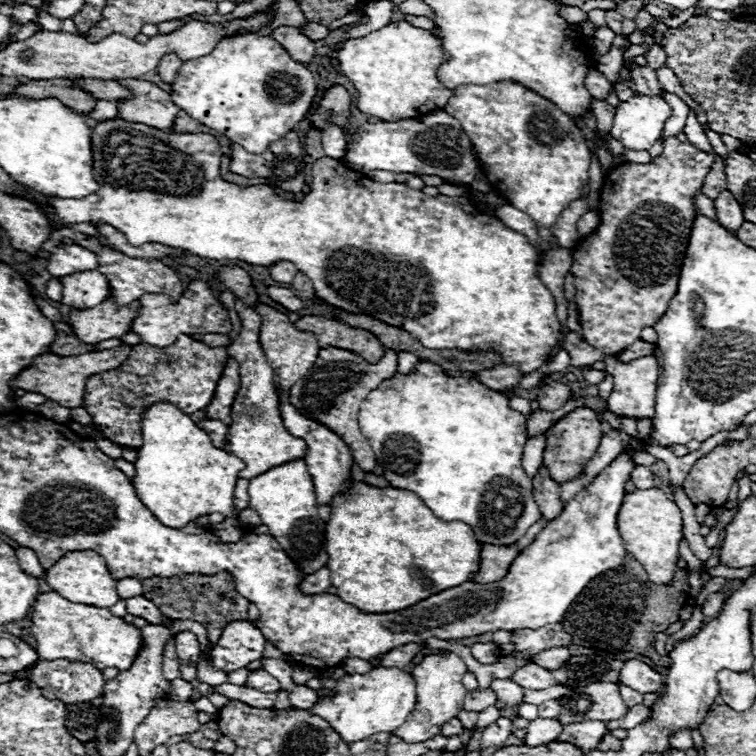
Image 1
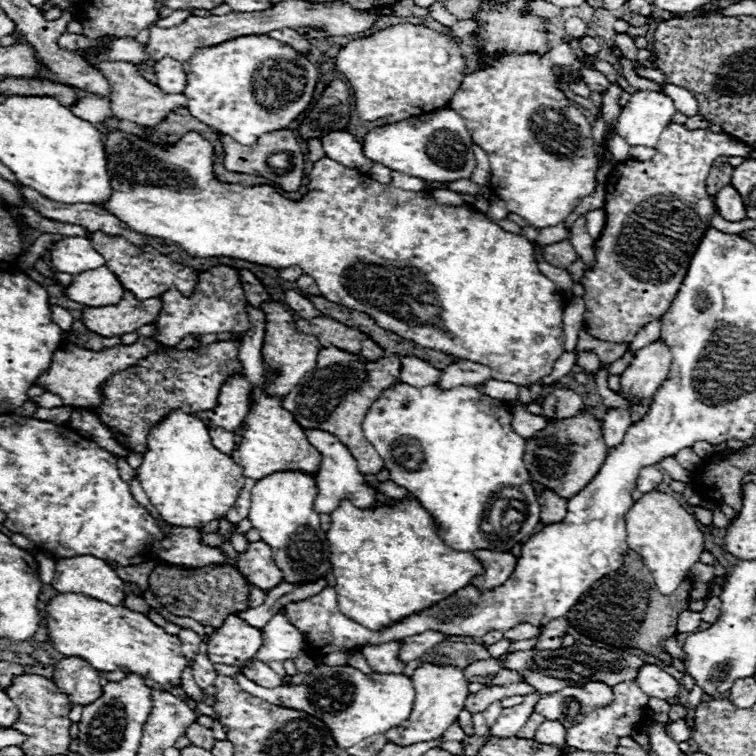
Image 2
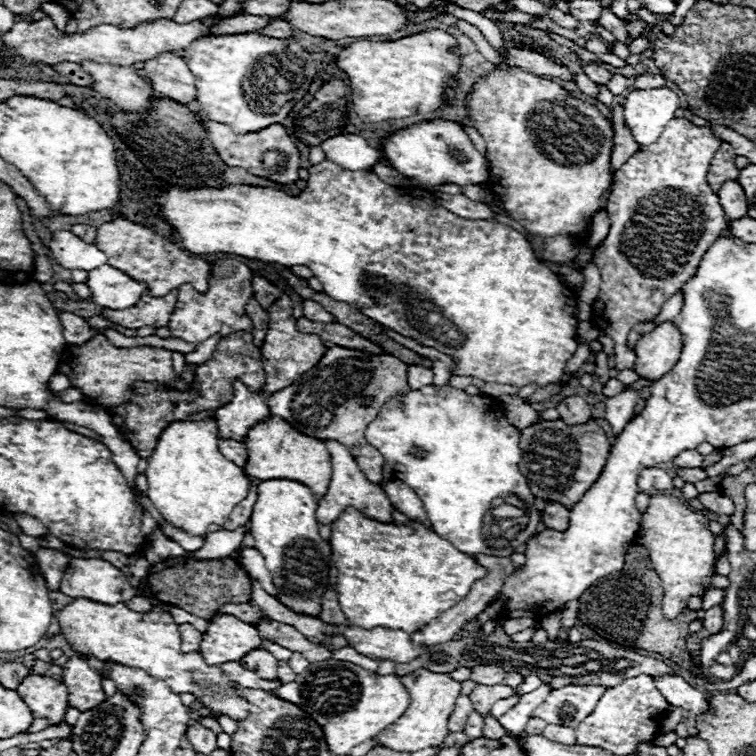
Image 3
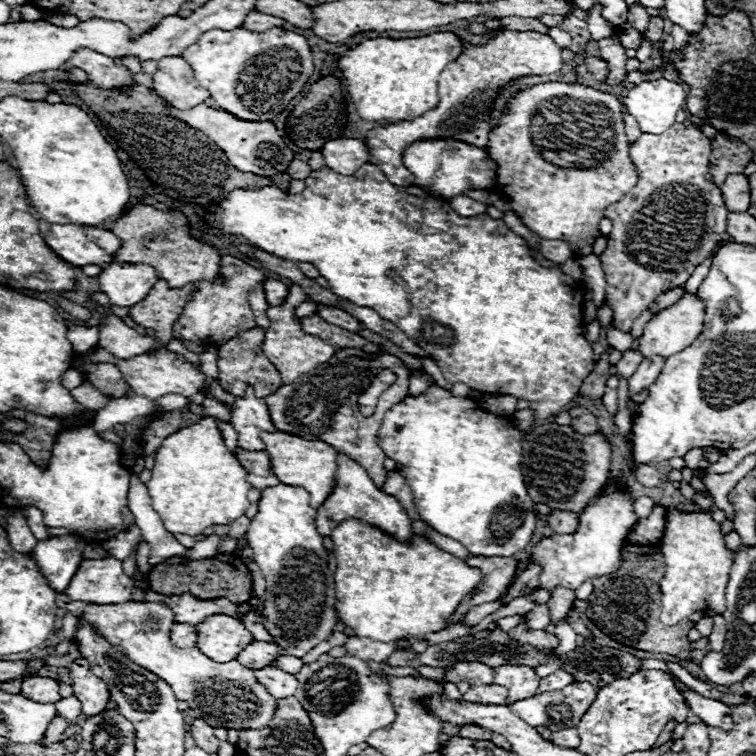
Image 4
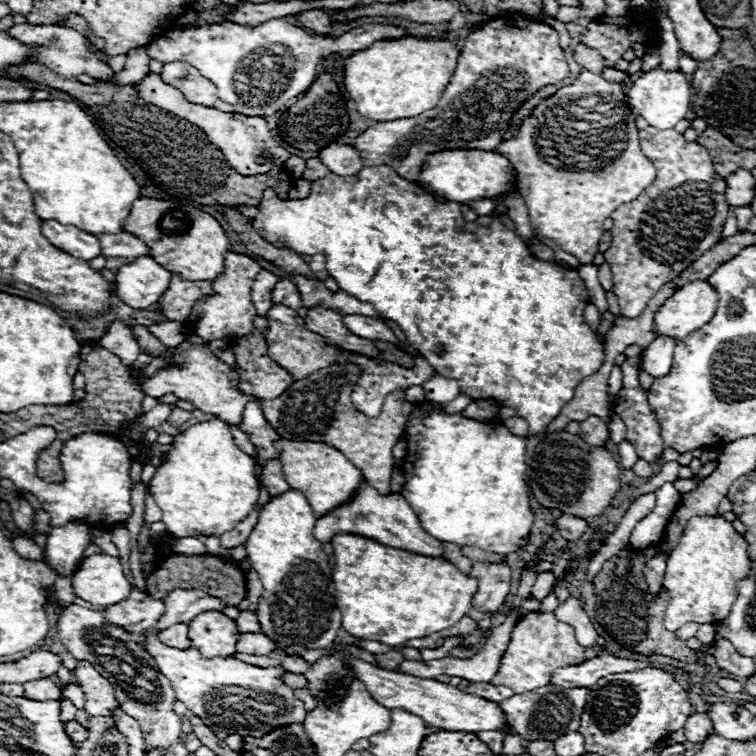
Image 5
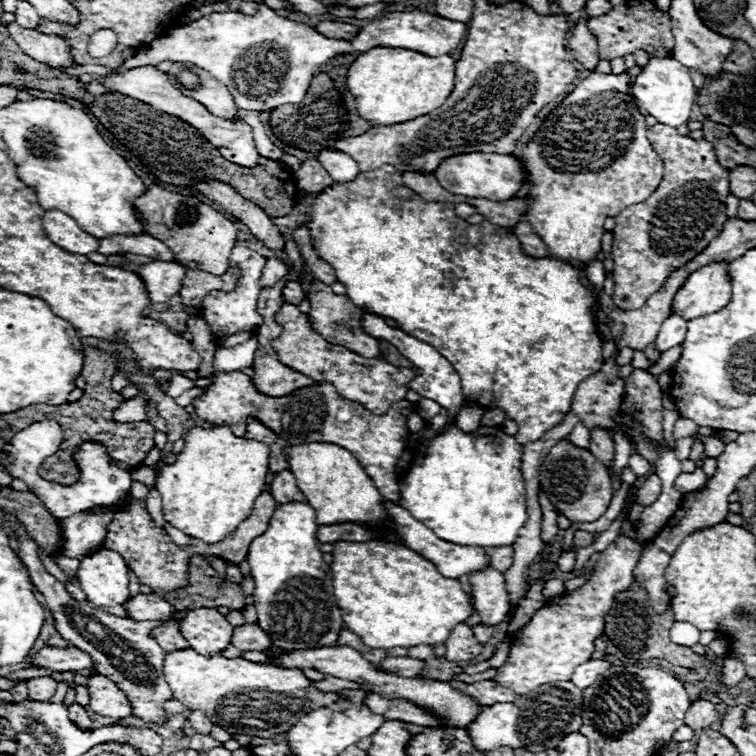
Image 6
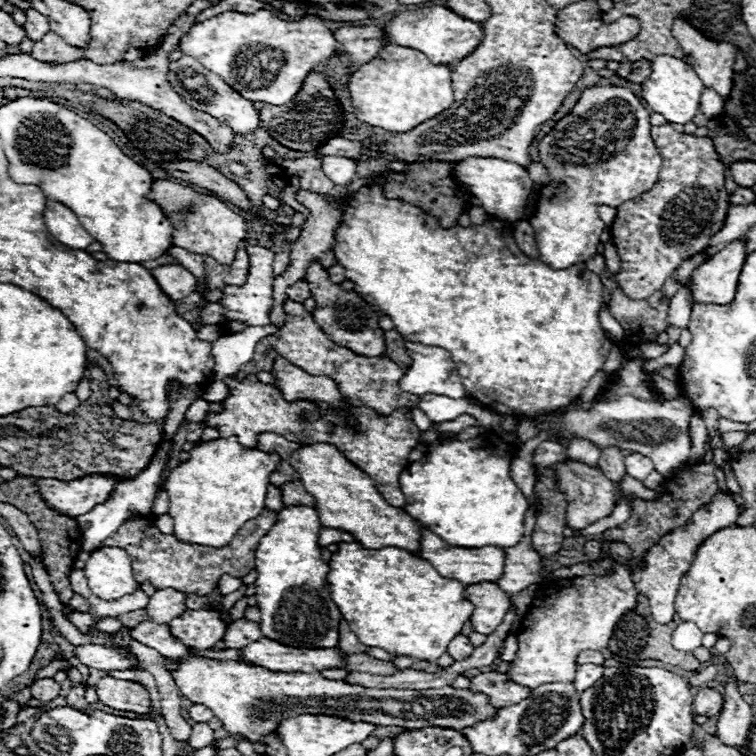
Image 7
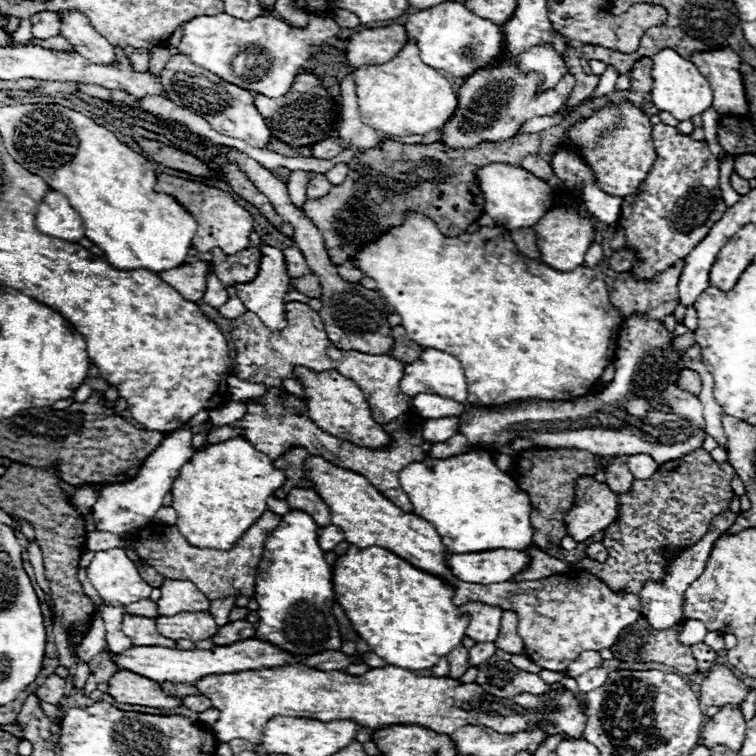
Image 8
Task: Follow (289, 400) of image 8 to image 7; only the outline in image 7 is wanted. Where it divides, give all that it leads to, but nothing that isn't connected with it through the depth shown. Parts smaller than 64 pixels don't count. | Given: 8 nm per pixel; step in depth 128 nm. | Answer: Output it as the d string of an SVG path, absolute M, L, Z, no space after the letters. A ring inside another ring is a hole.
M232 376L226 378L230 386L230 396L224 400L224 412L212 416L208 414L204 424L212 426L220 432L220 436L238 436L240 444L246 448L256 448L258 434L262 432L276 432L282 434L286 440L298 442L302 446L310 444L334 444L354 466L362 468L372 480L384 500L392 506L404 508L406 496L400 490L398 476L408 464L408 454L412 448L418 446L420 428L414 424L412 414L408 408L400 408L390 416L378 416L374 410L360 406L352 412L360 422L360 430L352 432L340 416L328 414L320 416L316 406L310 402L288 402L284 400L282 392L276 386L262 384L256 376L248 376L244 382L236 382Z

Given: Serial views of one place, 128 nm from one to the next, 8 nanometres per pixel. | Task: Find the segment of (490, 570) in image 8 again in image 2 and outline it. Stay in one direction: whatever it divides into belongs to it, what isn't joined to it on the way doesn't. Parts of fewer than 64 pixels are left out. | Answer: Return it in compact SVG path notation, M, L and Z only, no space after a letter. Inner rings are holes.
M304 430L304 434L312 442L312 446L322 454L322 464L314 478L316 486L318 486L318 498L314 502L314 510L318 510L318 514L332 514L342 500L350 500L358 508L374 508L376 490L366 484L350 450L346 450L346 446L342 446L342 442L338 442L338 438L334 438L332 434L326 434L322 430Z

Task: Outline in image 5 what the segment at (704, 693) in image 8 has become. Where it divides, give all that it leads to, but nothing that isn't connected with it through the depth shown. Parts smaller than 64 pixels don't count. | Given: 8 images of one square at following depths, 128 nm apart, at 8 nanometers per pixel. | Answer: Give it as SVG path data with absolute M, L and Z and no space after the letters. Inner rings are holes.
M706 712L690 714L690 718L686 720L686 726L684 726L684 734L686 734L686 740L688 740L688 742L702 744L702 742L712 734L710 716L708 716Z

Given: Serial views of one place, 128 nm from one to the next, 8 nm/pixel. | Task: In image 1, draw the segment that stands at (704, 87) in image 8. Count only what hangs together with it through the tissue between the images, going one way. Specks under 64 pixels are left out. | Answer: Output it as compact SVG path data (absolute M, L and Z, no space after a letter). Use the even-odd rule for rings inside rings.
M636 94L616 108L610 134L630 150L650 150L650 146L660 140L670 114L670 104L660 96Z

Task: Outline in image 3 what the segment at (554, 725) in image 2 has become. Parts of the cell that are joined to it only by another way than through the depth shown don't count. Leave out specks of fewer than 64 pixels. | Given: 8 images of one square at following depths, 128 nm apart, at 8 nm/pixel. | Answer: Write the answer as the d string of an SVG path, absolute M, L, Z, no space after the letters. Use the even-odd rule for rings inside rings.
M546 726L544 728L544 738L552 740L552 742L558 742L558 744L566 744L566 746L572 746L576 744L576 734L572 728L566 728L566 726Z

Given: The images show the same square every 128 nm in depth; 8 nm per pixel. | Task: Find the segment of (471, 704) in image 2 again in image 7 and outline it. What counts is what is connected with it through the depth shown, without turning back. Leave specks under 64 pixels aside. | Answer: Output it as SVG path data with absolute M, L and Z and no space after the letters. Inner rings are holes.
M496 670L476 674L472 678L470 690L490 696L490 704L500 706L500 708L518 704L518 702L522 702L524 698L528 698L532 694L532 690L528 686L514 684L514 680L510 680L508 674L500 674Z

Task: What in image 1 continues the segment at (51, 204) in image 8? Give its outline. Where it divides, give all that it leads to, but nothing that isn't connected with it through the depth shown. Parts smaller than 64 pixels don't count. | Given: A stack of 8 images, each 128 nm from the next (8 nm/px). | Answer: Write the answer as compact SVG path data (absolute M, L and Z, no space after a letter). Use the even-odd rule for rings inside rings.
M60 244L52 248L48 258L48 272L56 278L94 270L94 268L98 268L96 254L82 248L80 244Z

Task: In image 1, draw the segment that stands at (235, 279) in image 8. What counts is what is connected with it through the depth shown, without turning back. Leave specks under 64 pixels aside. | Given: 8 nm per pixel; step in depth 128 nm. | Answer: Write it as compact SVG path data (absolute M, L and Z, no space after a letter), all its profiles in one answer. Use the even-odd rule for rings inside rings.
M108 298L96 308L72 310L68 324L74 328L74 334L82 342L96 344L110 338L122 338L138 314L140 302L134 306L118 306L114 298Z

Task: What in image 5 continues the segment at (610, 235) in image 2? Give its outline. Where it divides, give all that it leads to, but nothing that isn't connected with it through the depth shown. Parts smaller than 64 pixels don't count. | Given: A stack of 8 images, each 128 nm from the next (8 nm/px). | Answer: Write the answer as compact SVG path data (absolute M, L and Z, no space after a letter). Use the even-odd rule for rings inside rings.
M652 126L640 130L640 148L658 168L658 176L652 186L648 186L634 202L620 206L610 218L614 220L612 246L604 252L606 262L612 268L614 294L620 304L620 314L626 318L638 316L648 300L670 280L674 280L682 270L686 270L694 260L698 260L712 244L722 236L724 220L728 214L726 202L726 180L718 178L714 172L714 162L708 150L698 142L686 142L676 130L654 130ZM626 358L622 364L622 374L624 374L624 384L618 392L618 404L616 404L616 414L624 420L626 424L626 440L636 448L638 458L656 464L656 460L662 456L662 438L660 438L660 424L654 414L654 410L648 404L648 392L640 386L638 380L638 358Z

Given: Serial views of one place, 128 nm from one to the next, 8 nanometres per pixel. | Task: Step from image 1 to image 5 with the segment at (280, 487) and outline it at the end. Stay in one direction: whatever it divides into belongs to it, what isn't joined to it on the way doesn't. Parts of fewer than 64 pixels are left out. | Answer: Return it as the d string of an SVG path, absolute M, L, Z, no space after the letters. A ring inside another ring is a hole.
M288 490L282 496L274 496L262 508L260 520L244 544L248 552L248 562L256 570L264 586L262 590L264 600L258 602L258 612L256 612L262 632L270 640L274 640L280 650L296 652L296 654L300 654L302 650L316 650L316 648L330 646L336 638L336 632L342 626L342 614L334 614L336 598L334 598L332 570L328 566L328 556L324 554L322 544L314 538L314 532L312 532L314 524L316 524L316 518L304 494L298 490Z

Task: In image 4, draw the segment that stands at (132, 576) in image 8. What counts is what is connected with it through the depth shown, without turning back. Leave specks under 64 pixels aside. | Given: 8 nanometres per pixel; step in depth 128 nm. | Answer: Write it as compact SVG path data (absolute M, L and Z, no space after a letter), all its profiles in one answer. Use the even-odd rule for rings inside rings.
M112 556L84 560L64 594L90 604L120 604L132 596L132 580L124 574L122 562Z

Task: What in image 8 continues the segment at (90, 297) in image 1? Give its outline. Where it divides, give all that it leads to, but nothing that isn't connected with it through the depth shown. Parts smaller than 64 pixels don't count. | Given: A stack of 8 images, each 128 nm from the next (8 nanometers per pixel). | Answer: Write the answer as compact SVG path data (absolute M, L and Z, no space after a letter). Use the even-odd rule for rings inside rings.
M198 260L194 264L186 264L186 266L180 266L180 268L174 268L174 270L160 272L158 276L166 284L170 284L178 294L182 294L182 298L198 302L198 300L204 298L208 272L214 272L212 262Z

